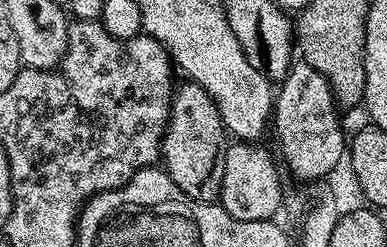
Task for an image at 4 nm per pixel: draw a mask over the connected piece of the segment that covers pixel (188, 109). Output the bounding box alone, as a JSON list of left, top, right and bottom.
[161,80,229,202]

